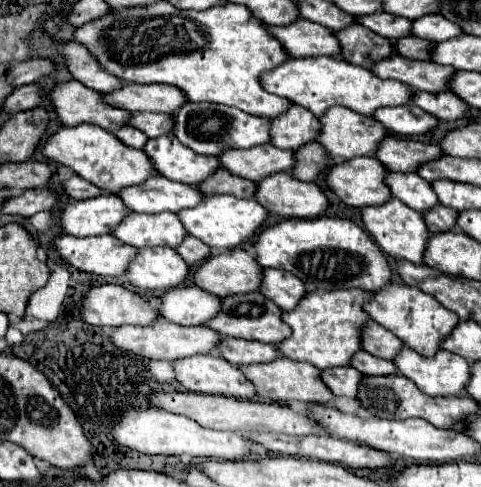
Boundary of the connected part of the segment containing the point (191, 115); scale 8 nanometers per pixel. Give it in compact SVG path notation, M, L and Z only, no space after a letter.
M184 104L178 114L170 114L174 120L172 134L188 148L198 154L218 156L230 148L252 148L258 144L270 142L270 122L266 118L250 116L242 110L234 110L230 106L214 106L214 104Z

